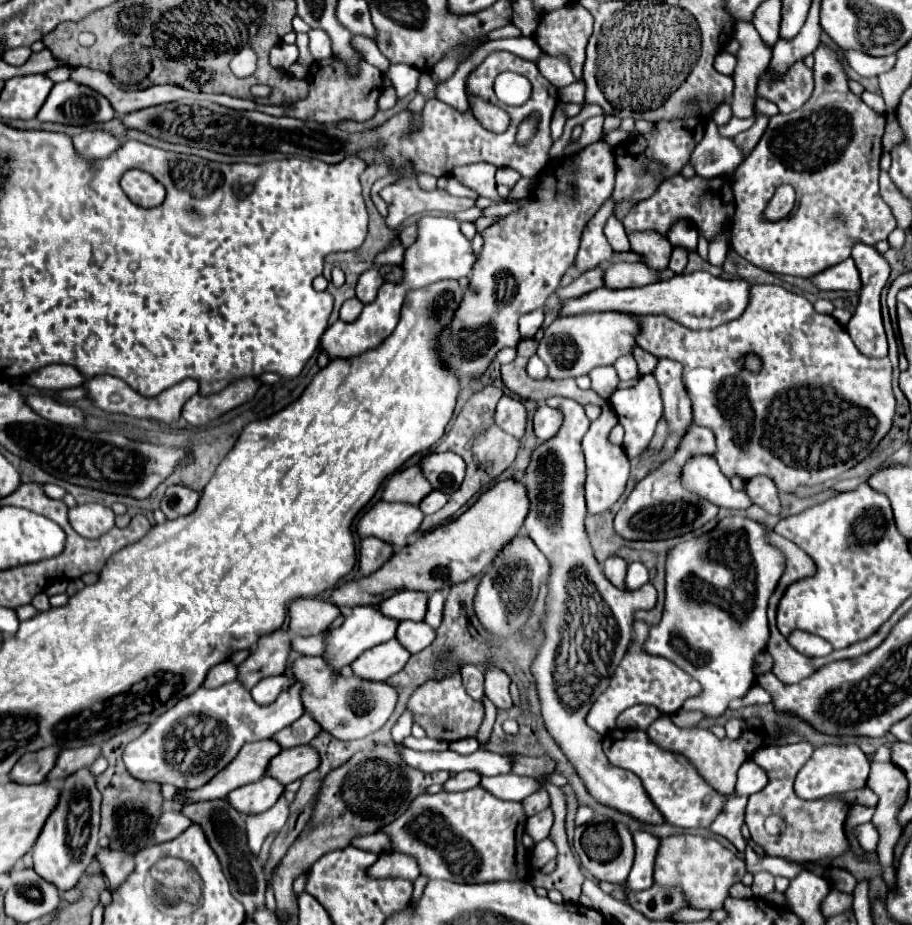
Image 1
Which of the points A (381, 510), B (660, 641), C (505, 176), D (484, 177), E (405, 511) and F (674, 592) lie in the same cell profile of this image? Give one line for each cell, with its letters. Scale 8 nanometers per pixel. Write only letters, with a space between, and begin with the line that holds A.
A E
B F
C
D

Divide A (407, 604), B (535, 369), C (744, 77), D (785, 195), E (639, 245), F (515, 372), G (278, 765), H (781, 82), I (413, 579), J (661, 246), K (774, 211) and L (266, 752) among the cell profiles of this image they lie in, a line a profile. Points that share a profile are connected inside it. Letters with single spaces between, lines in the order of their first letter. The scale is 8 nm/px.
A
B
C
D K
E J
F
G
H
I
L

